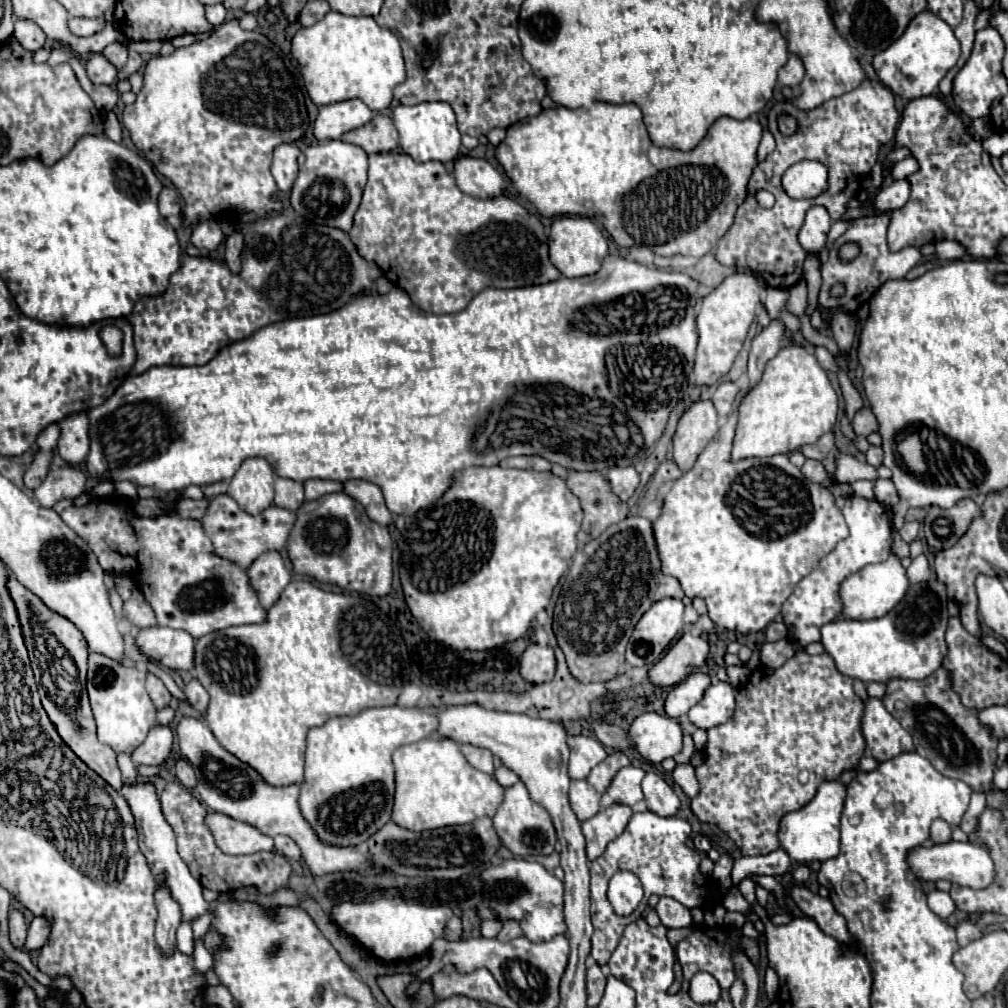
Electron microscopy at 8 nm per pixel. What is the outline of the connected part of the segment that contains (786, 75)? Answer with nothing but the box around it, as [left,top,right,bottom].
[778,55,804,87]

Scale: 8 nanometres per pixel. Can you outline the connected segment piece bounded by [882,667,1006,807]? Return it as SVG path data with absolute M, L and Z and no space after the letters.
M942 667L930 677L920 681L904 681L904 679L890 681L882 701L884 701L884 707L902 723L902 727L908 733L910 729L918 729L916 733L918 751L926 759L930 759L930 763L934 763L934 767L938 767L942 775L962 779L964 783L970 783L970 787L974 789L986 789L990 807L1000 807L1002 803L1006 803L1006 793L990 791L998 739L994 739L990 731L978 723L976 709L962 707Z

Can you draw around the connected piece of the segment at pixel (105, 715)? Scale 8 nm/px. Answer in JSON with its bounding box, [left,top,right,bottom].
[88,653,156,753]

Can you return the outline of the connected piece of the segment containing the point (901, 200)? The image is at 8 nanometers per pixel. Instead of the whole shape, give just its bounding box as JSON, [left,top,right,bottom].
[872,179,910,213]

